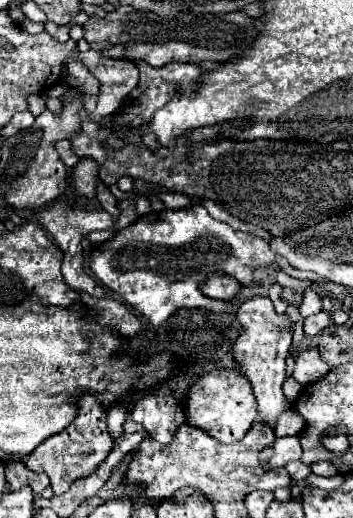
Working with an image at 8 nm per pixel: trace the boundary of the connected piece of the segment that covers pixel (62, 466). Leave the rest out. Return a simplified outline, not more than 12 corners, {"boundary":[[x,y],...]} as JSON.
{"boundary":[[77,398],[77,416],[27,456],[53,492],[91,474],[113,448],[105,406]]}

